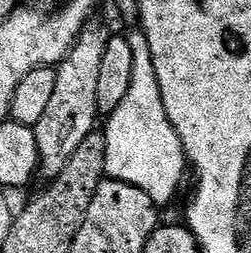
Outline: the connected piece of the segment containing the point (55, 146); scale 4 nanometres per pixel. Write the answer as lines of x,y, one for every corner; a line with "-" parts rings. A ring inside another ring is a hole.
94,19
83,27
77,44
64,61
56,66
57,78
55,79
55,92
51,98
51,104
47,107
43,119
32,126
37,144
37,164
40,176
46,182
53,181
67,167
67,159
98,128
97,100
95,94
99,84
99,62
103,60
103,51
107,51
107,43
111,36
111,30
105,25
100,25
100,20

